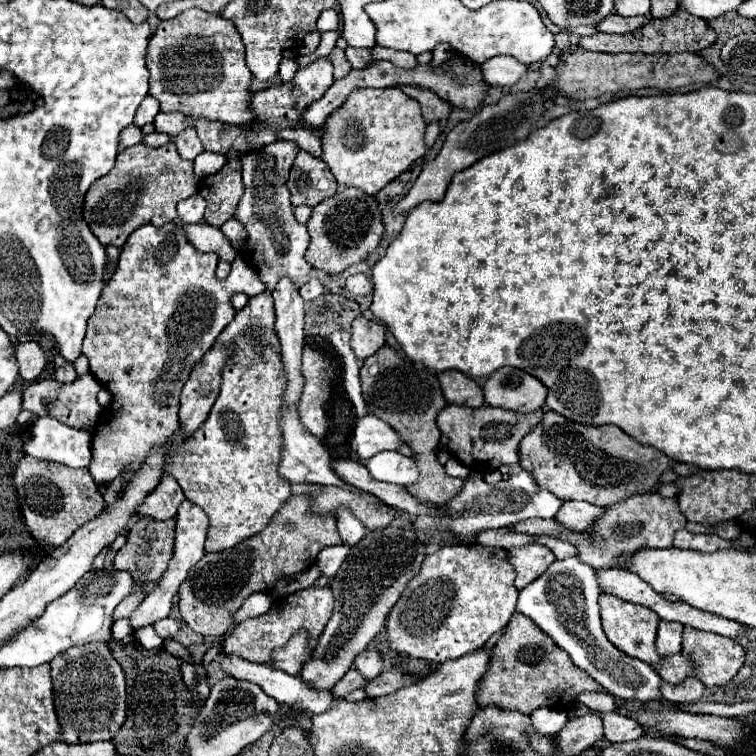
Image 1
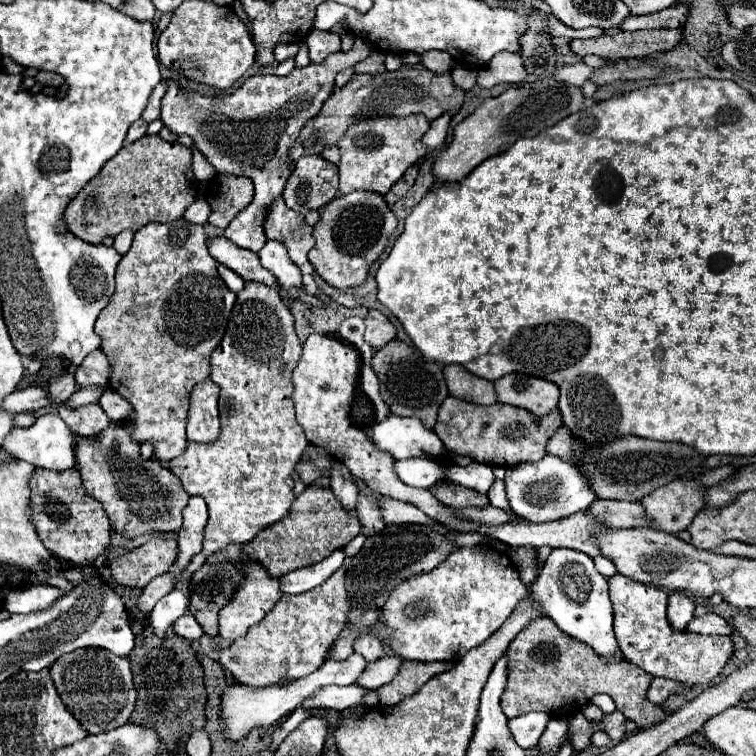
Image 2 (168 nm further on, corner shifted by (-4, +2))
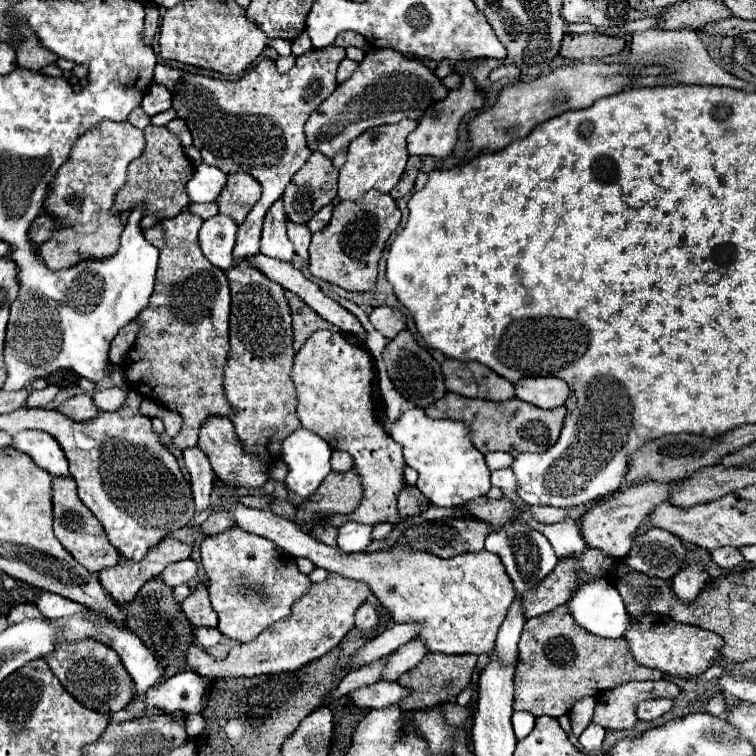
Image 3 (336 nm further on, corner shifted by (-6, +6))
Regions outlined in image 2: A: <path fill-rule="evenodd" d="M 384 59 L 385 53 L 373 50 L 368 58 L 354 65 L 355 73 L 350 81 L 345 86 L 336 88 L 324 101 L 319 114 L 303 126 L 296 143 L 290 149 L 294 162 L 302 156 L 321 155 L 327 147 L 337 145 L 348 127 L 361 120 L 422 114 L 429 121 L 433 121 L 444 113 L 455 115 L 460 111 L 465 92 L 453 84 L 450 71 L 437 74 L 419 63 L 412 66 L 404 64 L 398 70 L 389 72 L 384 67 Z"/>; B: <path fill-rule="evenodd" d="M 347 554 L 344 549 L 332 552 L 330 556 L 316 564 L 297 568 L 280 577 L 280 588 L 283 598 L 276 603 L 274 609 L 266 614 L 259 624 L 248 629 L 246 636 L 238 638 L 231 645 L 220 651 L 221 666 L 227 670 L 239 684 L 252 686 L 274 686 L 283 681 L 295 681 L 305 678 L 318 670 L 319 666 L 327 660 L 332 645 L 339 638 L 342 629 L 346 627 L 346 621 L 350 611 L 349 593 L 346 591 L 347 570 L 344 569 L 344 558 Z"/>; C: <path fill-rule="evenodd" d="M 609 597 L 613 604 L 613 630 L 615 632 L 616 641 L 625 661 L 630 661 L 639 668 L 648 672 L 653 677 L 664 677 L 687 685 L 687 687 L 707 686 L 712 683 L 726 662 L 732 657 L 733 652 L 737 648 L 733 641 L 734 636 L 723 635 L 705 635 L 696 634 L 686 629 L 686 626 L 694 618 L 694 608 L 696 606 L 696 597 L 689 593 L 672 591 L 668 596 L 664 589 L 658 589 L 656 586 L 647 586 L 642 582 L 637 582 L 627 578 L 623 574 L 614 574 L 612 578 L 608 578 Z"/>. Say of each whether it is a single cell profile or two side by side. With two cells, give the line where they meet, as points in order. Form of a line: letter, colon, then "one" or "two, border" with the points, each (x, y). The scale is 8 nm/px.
A: two, border (386, 70), (374, 74), (369, 72), (355, 73)
B: two, border (341, 567), (311, 589), (299, 593), (283, 594)
C: two, border (668, 596), (666, 604), (667, 620), (676, 629), (686, 630)

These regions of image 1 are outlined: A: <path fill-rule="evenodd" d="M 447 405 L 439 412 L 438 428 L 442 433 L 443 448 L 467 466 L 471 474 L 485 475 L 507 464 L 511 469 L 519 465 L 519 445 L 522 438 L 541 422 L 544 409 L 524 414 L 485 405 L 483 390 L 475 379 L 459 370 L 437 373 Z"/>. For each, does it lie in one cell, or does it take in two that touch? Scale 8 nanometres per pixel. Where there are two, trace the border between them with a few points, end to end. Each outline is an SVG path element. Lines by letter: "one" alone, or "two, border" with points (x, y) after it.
A: two, border (447, 403), (470, 407), (484, 405)

